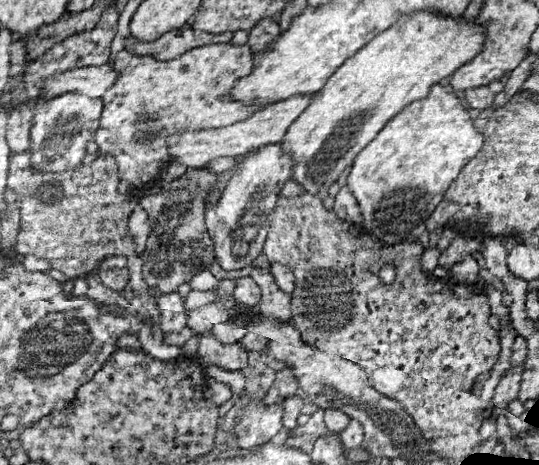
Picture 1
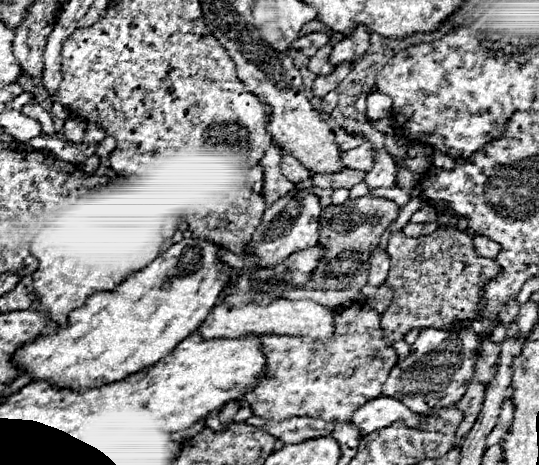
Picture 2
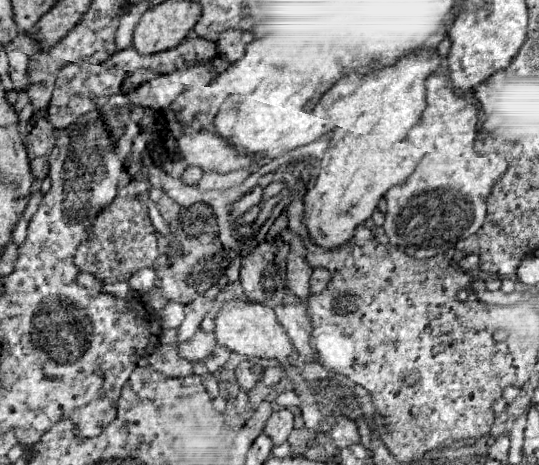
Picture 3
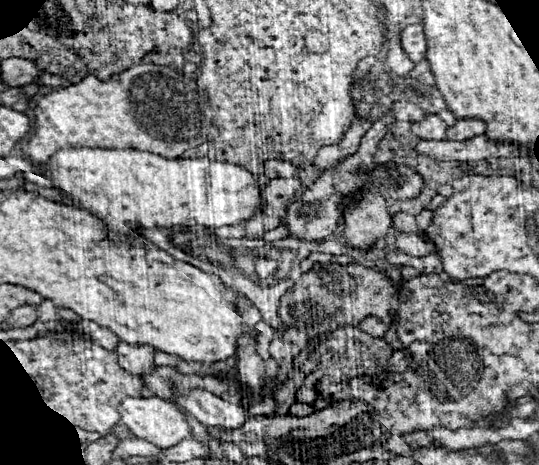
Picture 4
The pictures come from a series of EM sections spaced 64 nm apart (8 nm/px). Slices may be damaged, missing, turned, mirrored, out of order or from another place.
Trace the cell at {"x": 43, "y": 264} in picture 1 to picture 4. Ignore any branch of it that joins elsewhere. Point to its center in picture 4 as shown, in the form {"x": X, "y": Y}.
{"x": 399, "y": 359}

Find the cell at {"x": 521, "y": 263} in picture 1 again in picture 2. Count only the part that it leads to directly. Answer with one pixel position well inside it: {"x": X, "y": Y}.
{"x": 14, "y": 122}

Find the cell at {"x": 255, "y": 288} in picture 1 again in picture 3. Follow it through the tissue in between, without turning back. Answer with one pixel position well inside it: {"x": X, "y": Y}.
{"x": 295, "y": 318}

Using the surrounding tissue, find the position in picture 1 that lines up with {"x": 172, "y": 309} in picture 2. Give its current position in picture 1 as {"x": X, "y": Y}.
{"x": 328, "y": 122}

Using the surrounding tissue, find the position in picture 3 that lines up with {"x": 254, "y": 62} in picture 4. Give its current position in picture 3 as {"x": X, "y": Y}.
{"x": 426, "y": 315}

